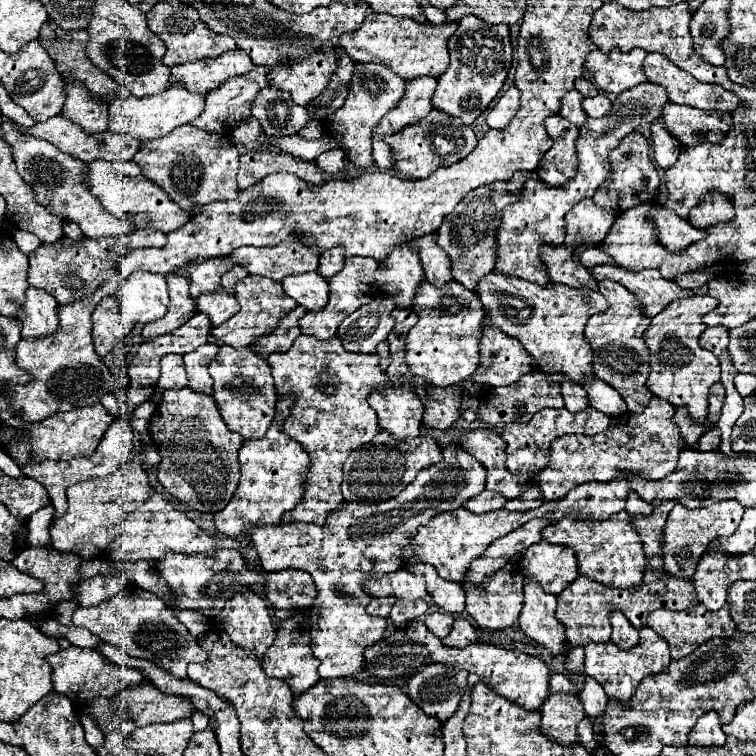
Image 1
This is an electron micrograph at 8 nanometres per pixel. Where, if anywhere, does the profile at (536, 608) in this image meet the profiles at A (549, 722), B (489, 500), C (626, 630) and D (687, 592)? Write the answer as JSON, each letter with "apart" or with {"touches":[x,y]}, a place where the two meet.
{"A":"apart","B":"apart","C":"apart","D":{"touches":[561,624]}}

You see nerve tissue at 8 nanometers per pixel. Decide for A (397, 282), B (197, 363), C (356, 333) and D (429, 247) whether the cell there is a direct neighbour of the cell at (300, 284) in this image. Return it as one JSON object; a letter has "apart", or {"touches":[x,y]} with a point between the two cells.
{"A":"apart","B":"apart","C":"apart","D":"apart"}

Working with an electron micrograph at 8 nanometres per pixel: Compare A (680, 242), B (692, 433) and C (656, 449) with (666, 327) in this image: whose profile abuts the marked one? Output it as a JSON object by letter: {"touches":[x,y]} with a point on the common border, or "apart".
{"A":"apart","B":{"touches":[691,418]},"C":{"touches":[664,399]}}

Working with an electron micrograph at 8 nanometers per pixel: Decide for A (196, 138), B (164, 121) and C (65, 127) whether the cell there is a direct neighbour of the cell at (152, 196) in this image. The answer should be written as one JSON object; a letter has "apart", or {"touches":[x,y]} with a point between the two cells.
{"A":{"touches":[160,188]},"B":"apart","C":{"touches":[110,160]}}

